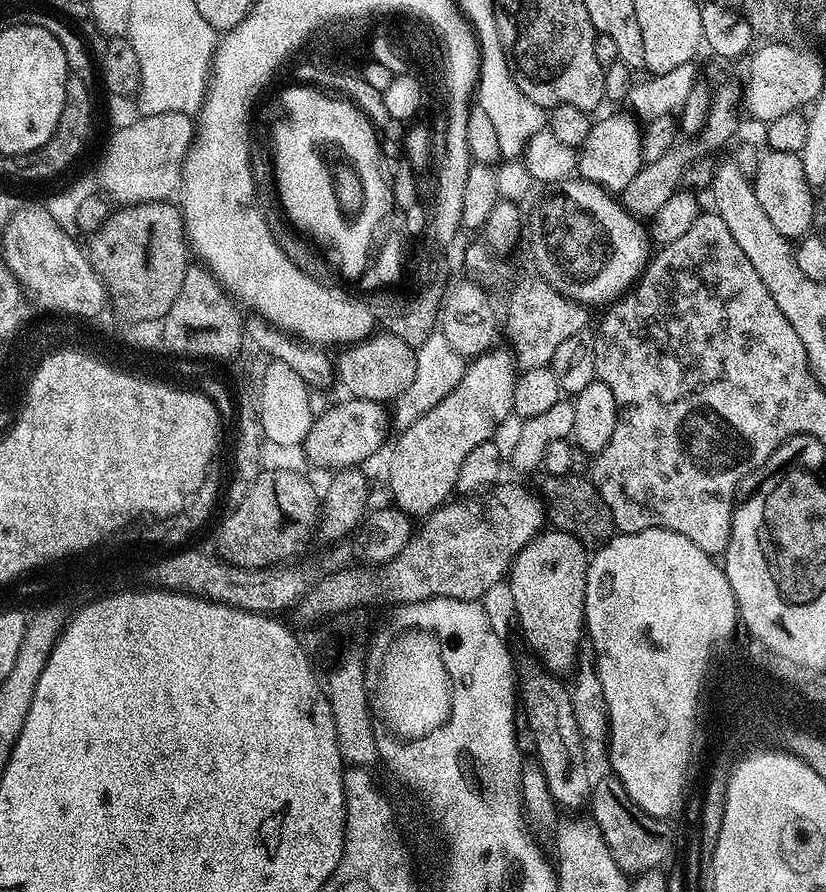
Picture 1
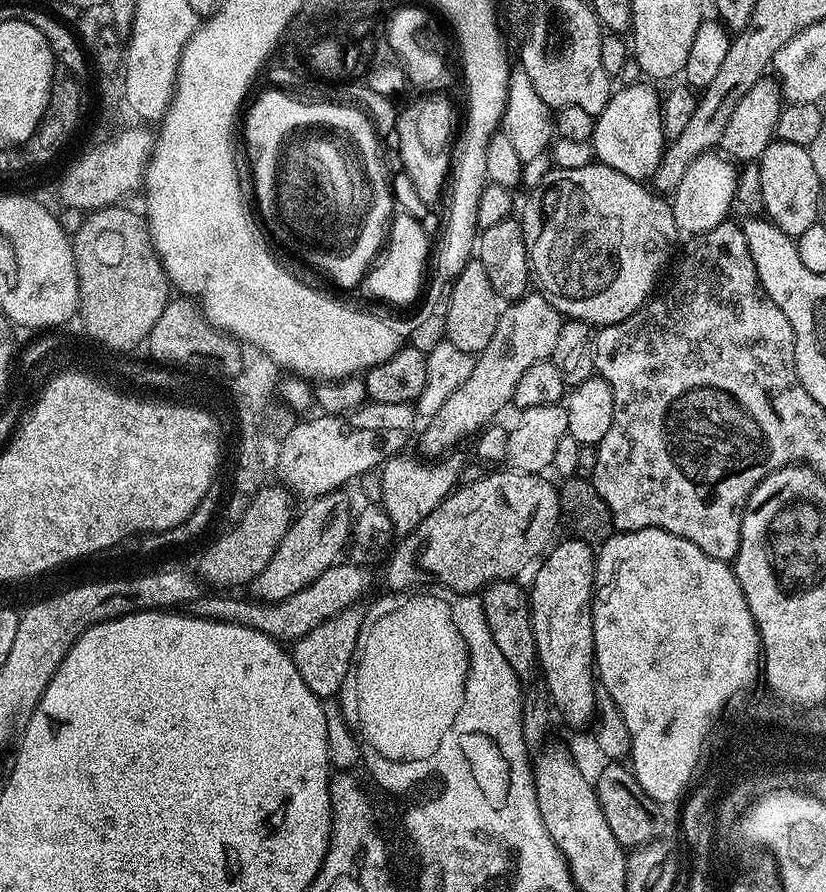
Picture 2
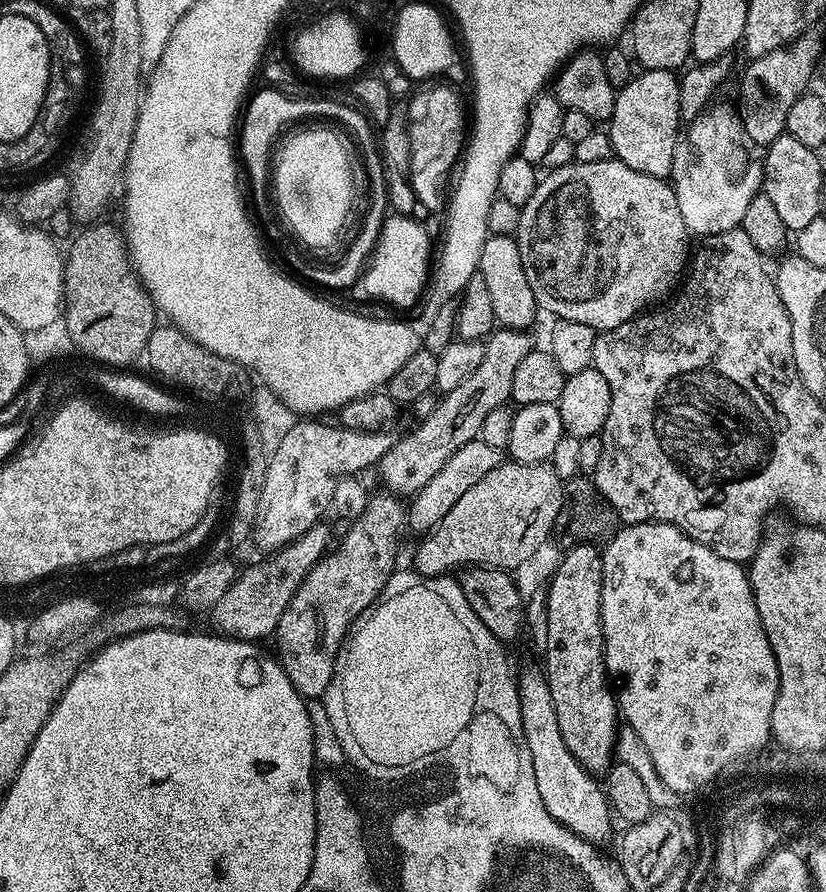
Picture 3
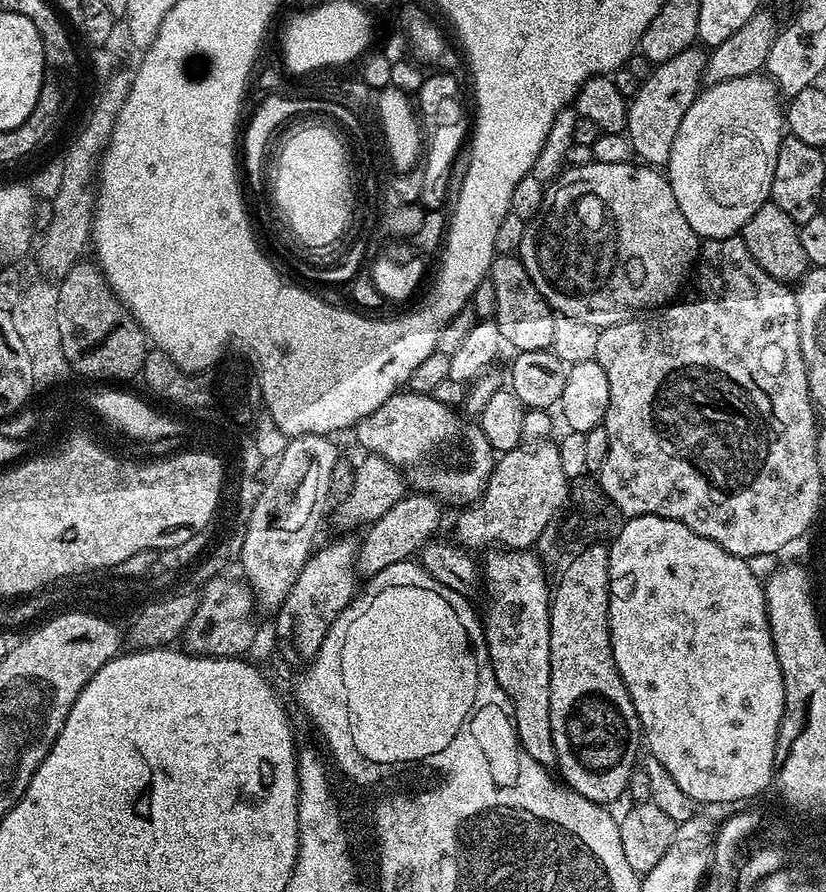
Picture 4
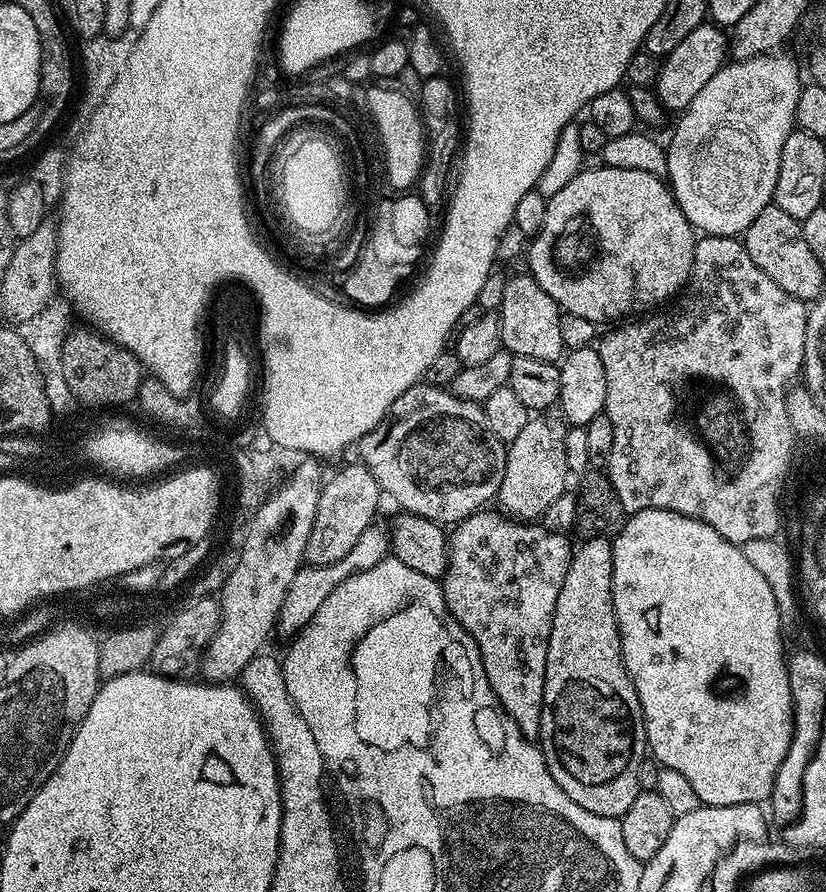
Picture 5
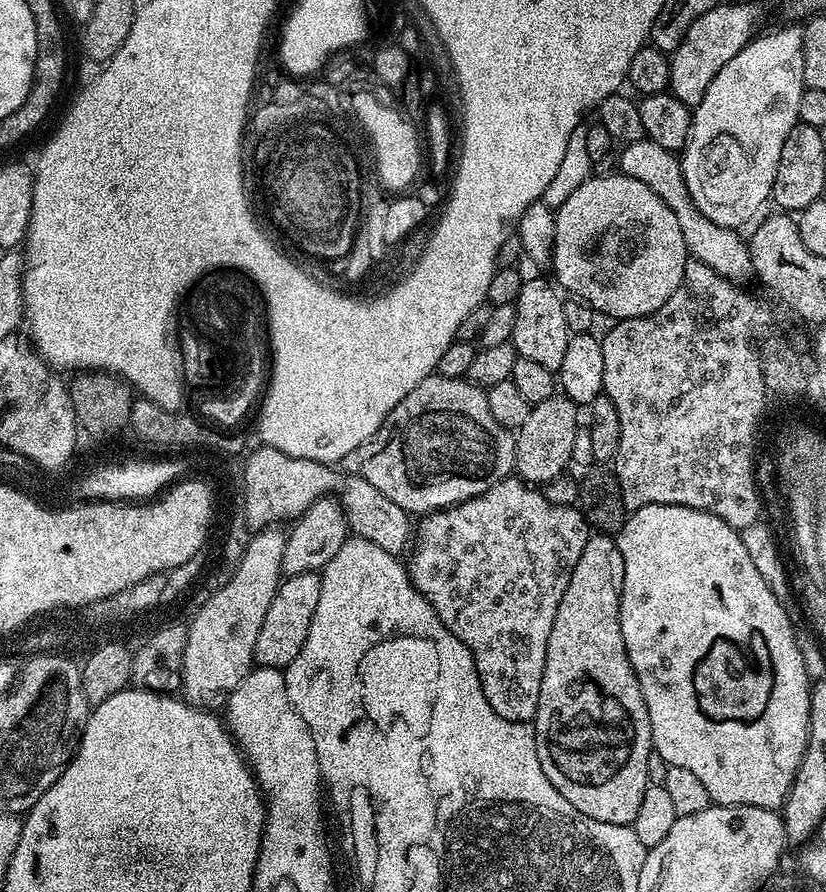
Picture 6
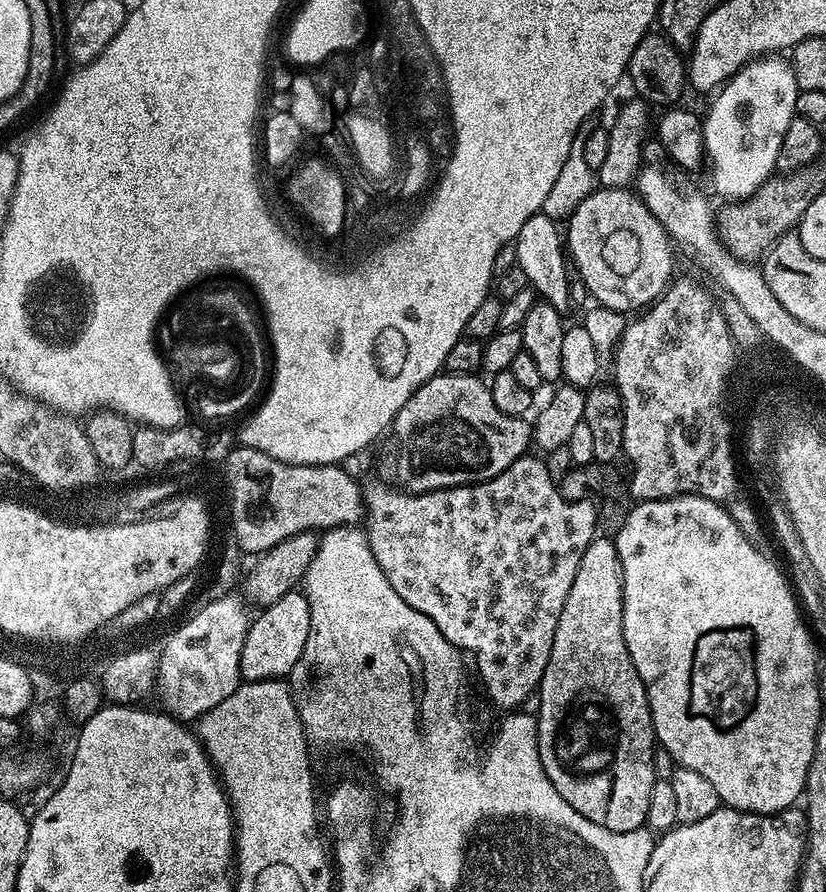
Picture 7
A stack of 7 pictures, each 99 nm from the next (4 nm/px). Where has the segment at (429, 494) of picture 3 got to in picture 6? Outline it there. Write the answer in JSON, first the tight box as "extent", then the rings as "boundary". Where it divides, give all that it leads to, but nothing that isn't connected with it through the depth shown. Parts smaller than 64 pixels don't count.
{"extent":[254,572,322,669],"boundary":[[[307,572],[284,576],[280,589],[274,594],[274,602],[270,602],[270,610],[266,610],[266,619],[262,622],[262,630],[258,632],[258,642],[254,644],[255,663],[261,668],[286,669],[294,658],[298,658],[298,650],[306,642],[306,634],[310,634],[310,622],[314,622],[314,610],[318,610],[318,594],[322,594],[320,572]]]}

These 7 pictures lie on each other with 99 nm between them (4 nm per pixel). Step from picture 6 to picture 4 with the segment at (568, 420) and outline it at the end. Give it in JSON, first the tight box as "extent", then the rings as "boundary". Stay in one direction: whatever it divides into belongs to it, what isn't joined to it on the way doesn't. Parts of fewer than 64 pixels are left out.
{"extent":[455,442,569,550],"boundary":[[[540,442],[535,446],[510,449],[493,463],[488,484],[479,500],[461,511],[464,513],[456,520],[455,539],[469,550],[484,550],[489,546],[531,549],[532,543],[555,518],[556,511],[565,507],[569,483],[558,458],[558,443]]]}

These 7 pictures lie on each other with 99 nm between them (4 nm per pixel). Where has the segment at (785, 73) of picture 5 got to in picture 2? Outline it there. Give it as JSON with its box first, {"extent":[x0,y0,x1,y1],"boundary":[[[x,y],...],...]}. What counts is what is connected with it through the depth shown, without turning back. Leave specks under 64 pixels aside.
{"extent":[670,153,738,236],"boundary":[[[704,153],[695,159],[686,168],[682,182],[678,184],[670,200],[677,231],[683,235],[686,233],[690,234],[689,236],[697,236],[706,230],[712,230],[714,226],[720,225],[723,220],[727,219],[730,214],[728,212],[735,203],[737,178],[738,170],[735,163],[719,153]]]}

